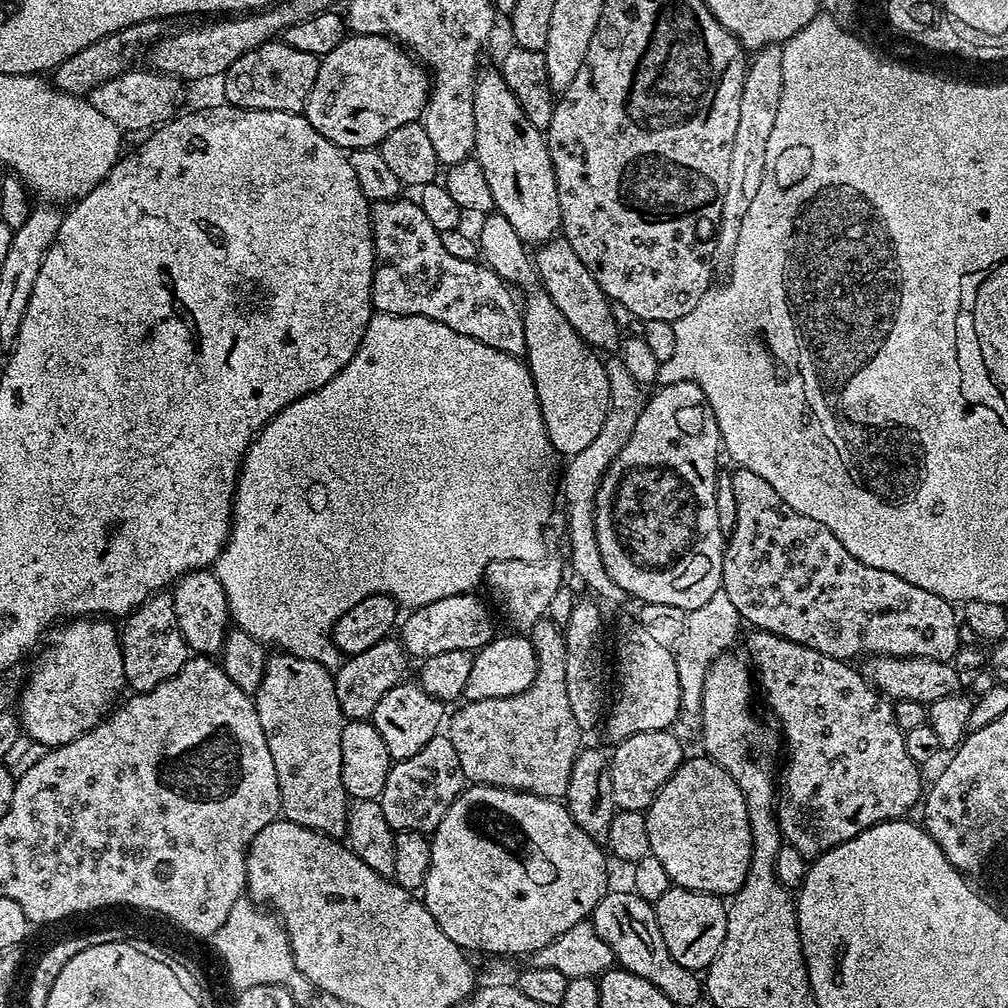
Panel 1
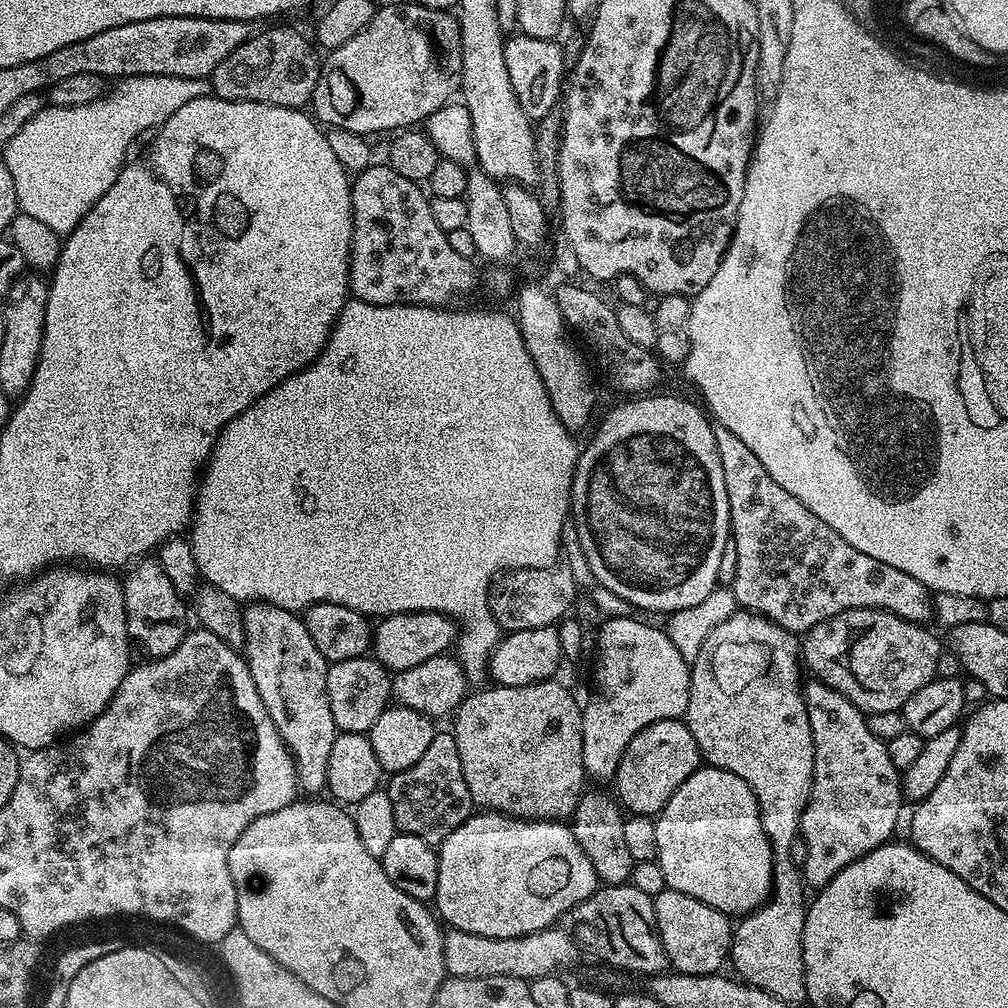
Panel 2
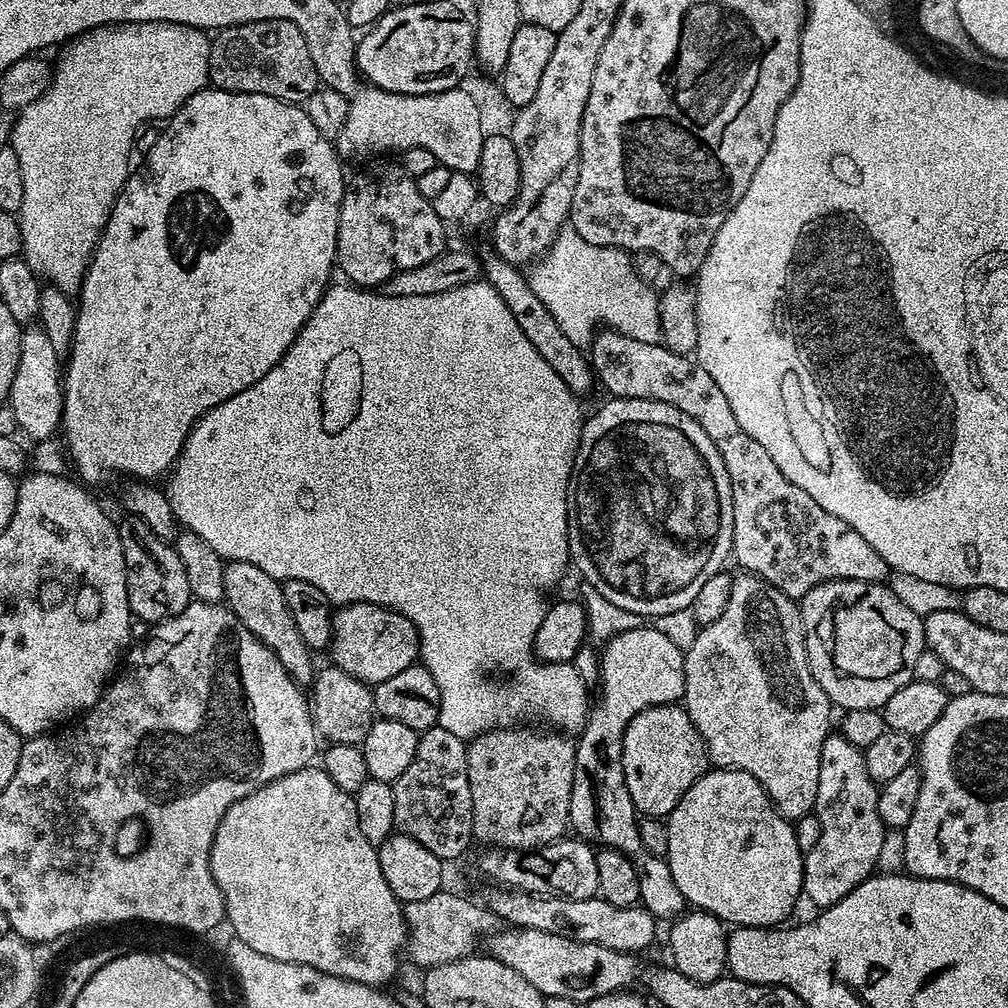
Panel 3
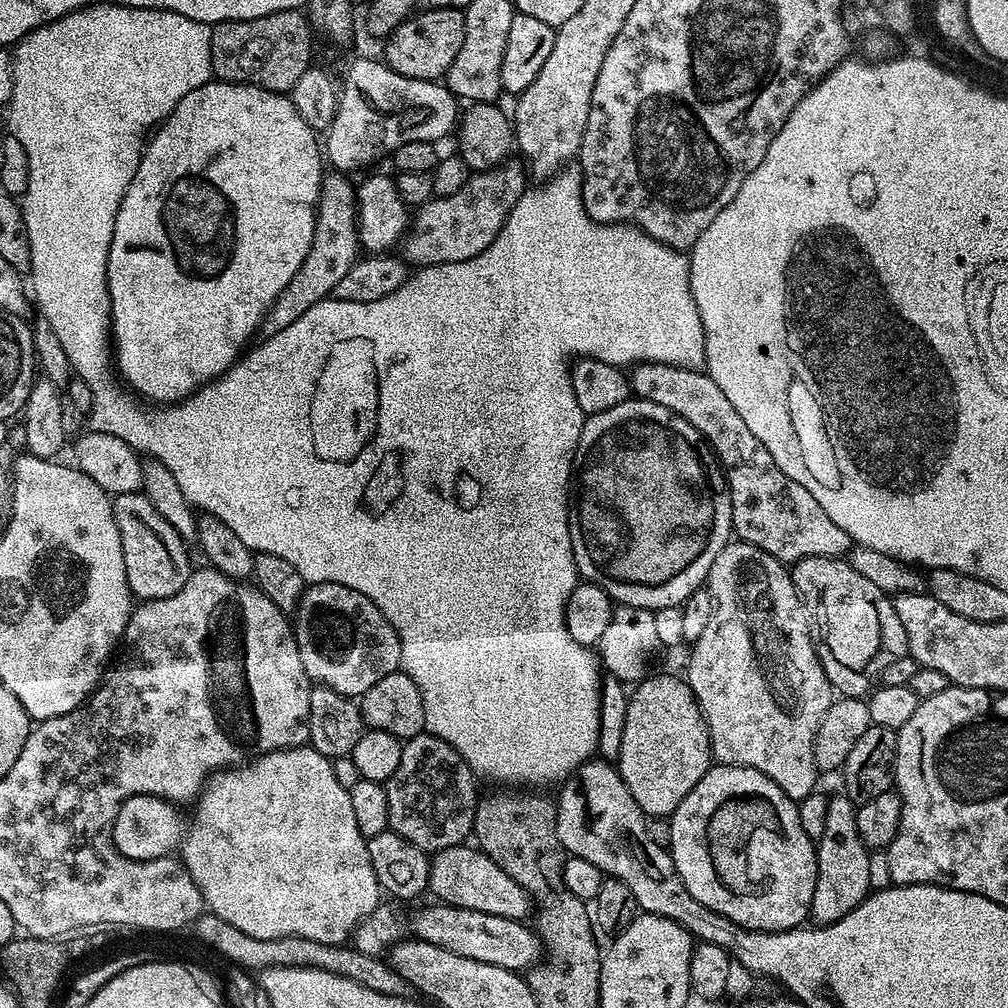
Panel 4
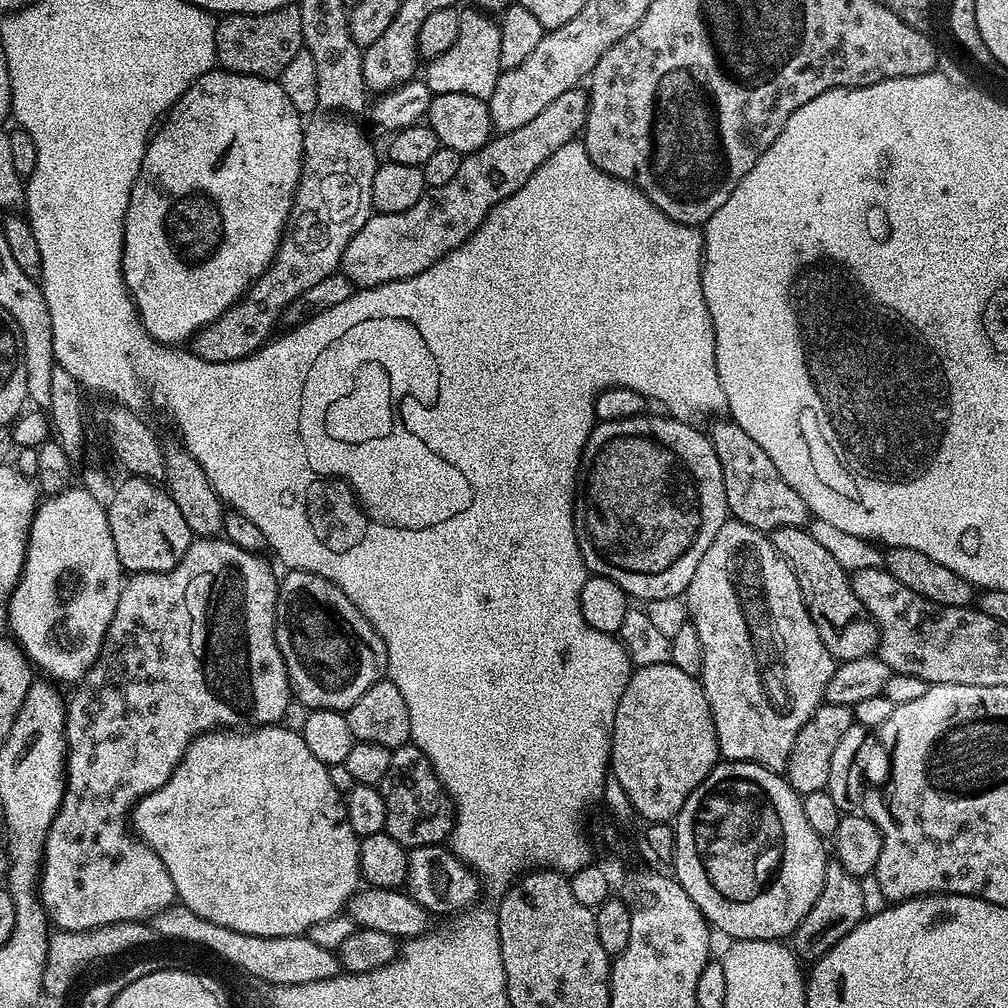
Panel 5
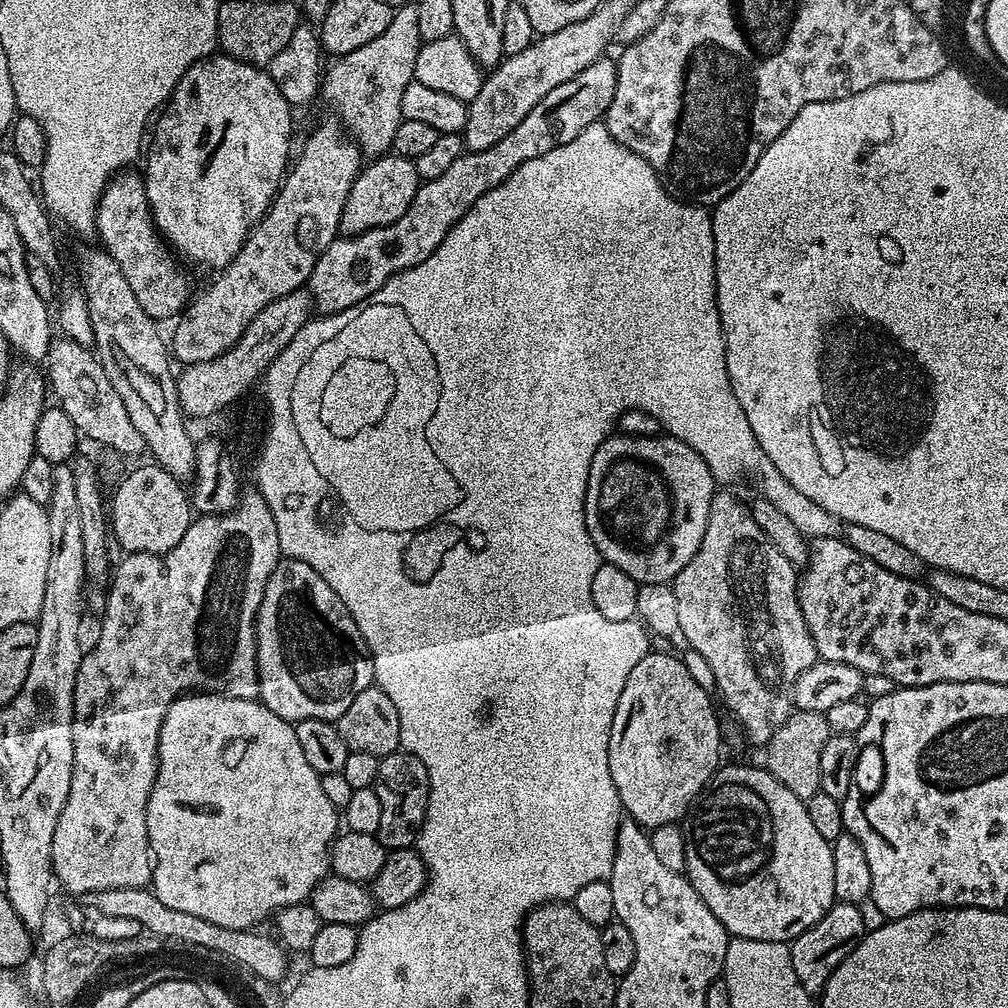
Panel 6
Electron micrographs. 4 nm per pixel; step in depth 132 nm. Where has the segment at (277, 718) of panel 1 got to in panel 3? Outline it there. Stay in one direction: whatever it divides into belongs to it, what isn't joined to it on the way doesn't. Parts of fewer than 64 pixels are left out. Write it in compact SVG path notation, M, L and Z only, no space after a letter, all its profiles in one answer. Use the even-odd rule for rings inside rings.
M229 560L224 566L222 586L226 606L238 618L238 622L242 622L242 626L246 626L246 630L250 630L254 638L262 641L276 655L291 680L301 686L311 685L314 679L314 656L302 642L302 634L298 634L294 618L290 618L281 581L266 574L266 570L258 570L258 566L250 566L250 562Z

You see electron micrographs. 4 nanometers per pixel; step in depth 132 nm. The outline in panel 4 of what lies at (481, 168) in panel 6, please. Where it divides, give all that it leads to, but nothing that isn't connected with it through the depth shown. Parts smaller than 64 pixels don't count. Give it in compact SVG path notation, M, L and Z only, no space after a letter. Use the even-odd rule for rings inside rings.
M509 159L496 168L491 168L489 172L469 175L458 194L438 196L427 204L419 205L402 240L403 259L412 266L427 266L462 262L466 258L482 254L482 250L486 250L486 246L498 238L510 210L526 190L524 168L519 164L521 161L515 159Z

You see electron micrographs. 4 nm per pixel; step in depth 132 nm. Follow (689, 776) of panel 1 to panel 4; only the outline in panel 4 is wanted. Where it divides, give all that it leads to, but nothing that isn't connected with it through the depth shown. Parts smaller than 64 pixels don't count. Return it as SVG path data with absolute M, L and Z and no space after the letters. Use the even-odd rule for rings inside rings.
M716 764L672 813L672 861L686 890L718 914L750 932L789 932L809 919L816 885L816 845L802 830L797 801L753 768Z

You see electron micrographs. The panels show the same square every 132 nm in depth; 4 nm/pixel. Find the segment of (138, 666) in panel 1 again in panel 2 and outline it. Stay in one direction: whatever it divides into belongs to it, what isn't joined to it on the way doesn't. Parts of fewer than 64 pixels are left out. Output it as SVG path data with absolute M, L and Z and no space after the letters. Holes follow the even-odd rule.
M141 558L127 569L126 575L128 577L123 577L122 587L129 637L135 643L137 640L149 652L149 657L170 654L190 631L190 608L185 597L174 590L174 585L166 576L166 570L162 570L159 559Z

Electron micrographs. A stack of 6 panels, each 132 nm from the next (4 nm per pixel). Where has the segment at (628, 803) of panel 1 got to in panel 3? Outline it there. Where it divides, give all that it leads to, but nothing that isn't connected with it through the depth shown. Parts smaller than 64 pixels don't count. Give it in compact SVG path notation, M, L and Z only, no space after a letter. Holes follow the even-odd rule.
M679 703L642 710L626 726L622 738L622 770L637 813L648 818L671 816L686 790L709 768L708 746Z

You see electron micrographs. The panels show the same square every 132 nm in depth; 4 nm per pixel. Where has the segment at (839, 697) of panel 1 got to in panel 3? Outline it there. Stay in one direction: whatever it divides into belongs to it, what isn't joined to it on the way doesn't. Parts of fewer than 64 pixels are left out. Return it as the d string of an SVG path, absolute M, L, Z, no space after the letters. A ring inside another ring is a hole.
M829 734L826 742L822 742L814 809L822 834L817 844L804 853L803 895L816 910L842 902L850 890L877 871L878 854L886 831L879 817L878 802L878 785L866 770L862 749L851 744L842 734Z

